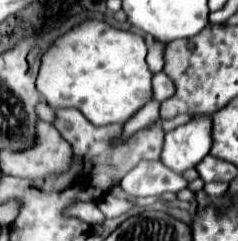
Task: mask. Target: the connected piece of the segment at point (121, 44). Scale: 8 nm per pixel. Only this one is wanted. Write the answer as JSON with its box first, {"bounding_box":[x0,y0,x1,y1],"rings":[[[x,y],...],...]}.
{"bounding_box":[36,20,152,126],"rings":[[[88,20],[60,36],[42,56],[36,88],[50,108],[76,108],[94,126],[126,124],[152,100],[152,72],[146,64],[148,46],[142,36]]]}

